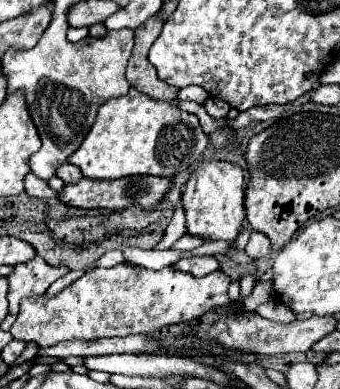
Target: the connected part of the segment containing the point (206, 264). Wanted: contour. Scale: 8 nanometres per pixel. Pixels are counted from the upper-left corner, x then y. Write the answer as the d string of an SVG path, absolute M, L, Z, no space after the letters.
M205 255L205 257L189 257L189 259L177 261L175 269L193 273L195 277L203 277L203 275L219 269L219 261L215 257L209 257L209 255Z

